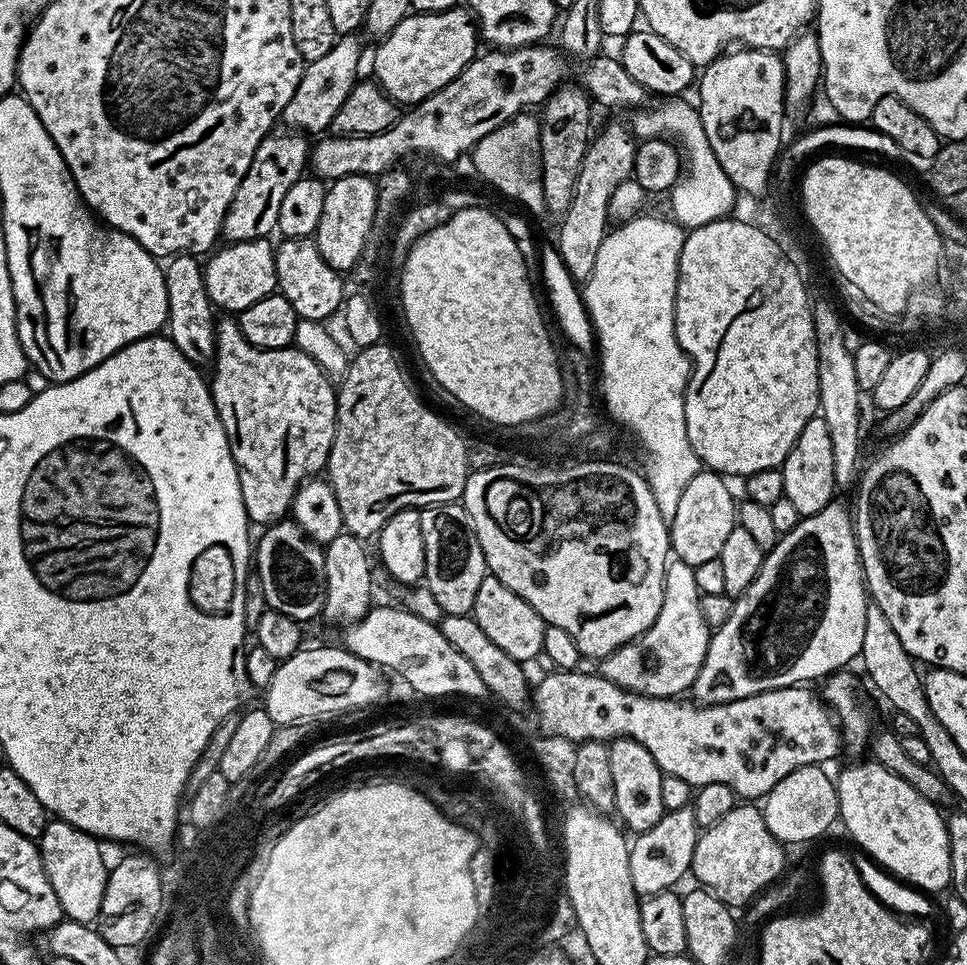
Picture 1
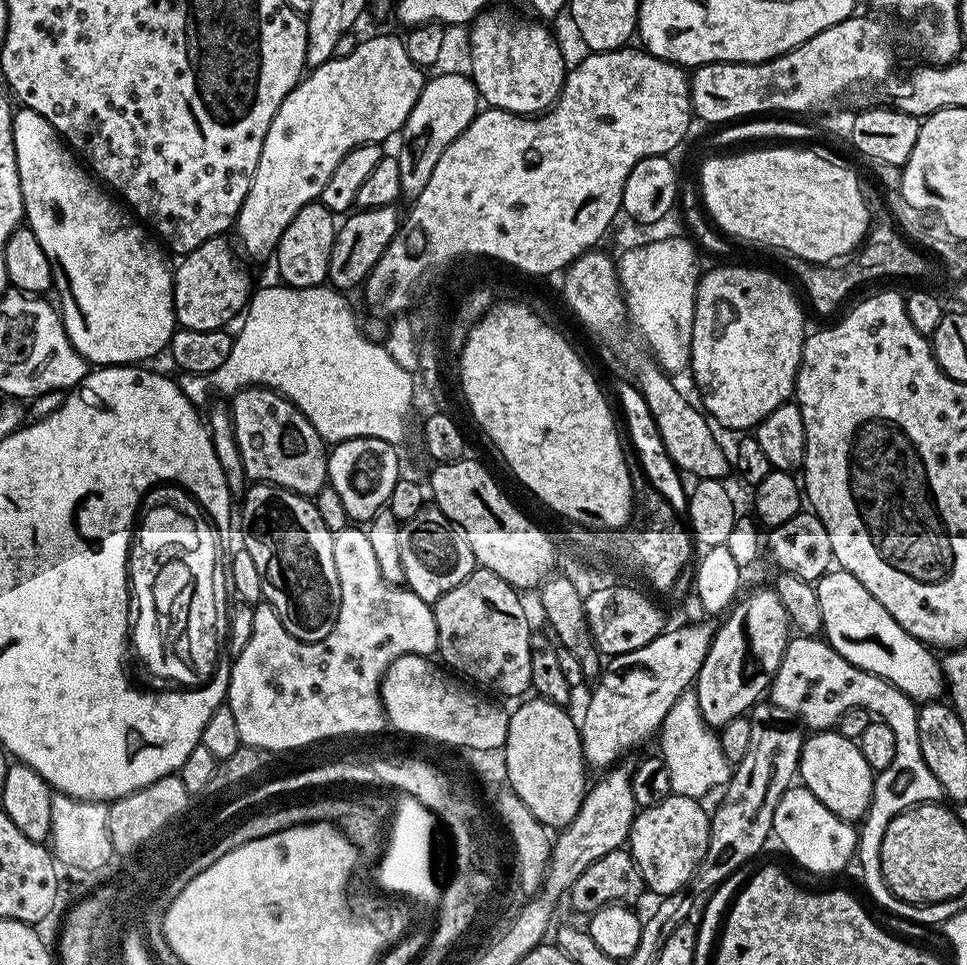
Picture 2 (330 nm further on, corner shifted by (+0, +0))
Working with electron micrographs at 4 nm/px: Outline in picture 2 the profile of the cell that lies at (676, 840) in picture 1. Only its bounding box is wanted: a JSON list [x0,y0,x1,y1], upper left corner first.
[694,587,790,730]

